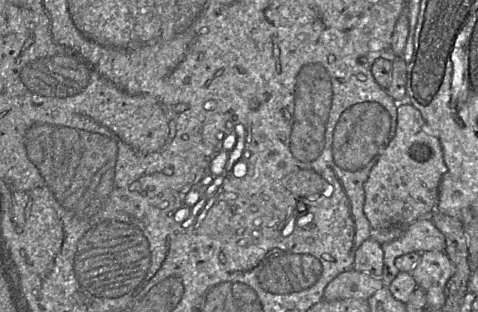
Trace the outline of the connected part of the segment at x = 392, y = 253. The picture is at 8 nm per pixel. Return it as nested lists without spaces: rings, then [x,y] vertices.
[[[430,218],[418,220],[405,227],[401,237],[382,245],[384,270],[381,279],[384,286],[389,287],[400,272],[395,265],[399,256],[412,252],[421,255],[428,251],[445,252],[445,247],[445,237]]]

